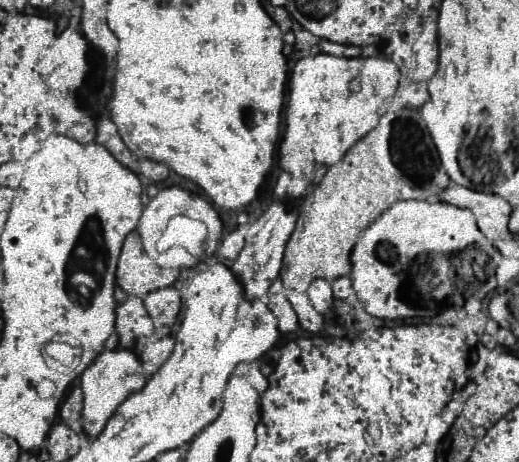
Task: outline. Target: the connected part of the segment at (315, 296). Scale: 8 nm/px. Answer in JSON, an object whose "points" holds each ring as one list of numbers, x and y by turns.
{"points":[[315,278,311,282,311,286,307,288,307,296,313,302,313,306,323,314,331,308,333,304,333,290,331,290,331,282,327,282,325,278]]}

